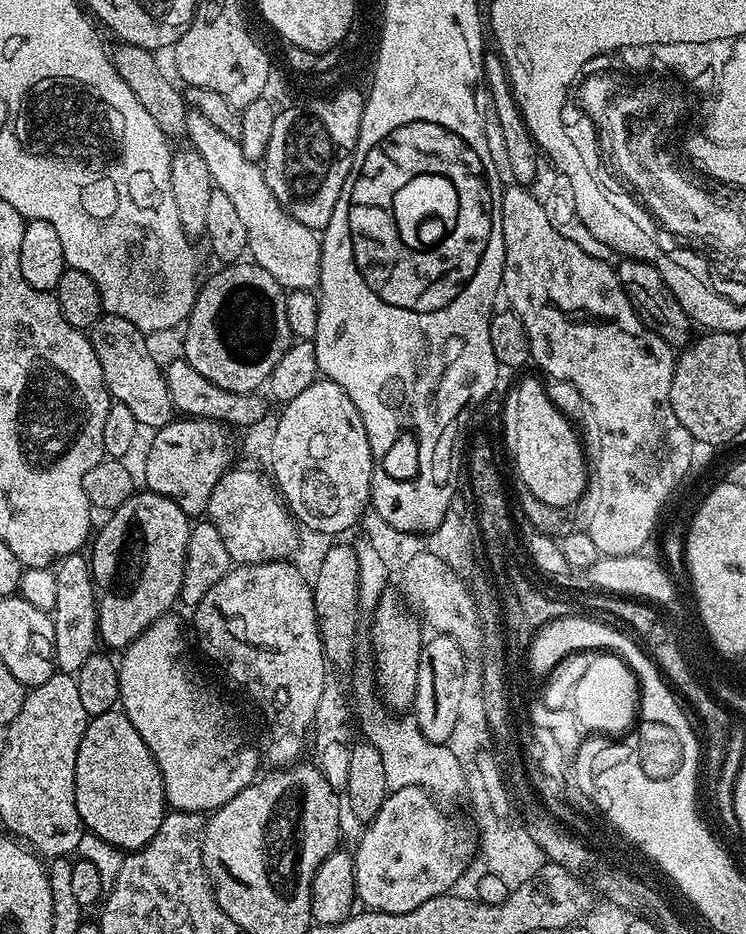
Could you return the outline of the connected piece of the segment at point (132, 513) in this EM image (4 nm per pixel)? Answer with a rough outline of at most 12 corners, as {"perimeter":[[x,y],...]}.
{"perimeter":[[147,490],[90,544],[99,639],[177,607],[192,524]]}

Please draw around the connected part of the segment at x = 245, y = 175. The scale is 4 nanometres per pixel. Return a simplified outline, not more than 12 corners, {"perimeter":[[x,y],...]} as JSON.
{"perimeter":[[202,114],[186,140],[246,225],[247,255],[285,290],[320,283],[321,237]]}

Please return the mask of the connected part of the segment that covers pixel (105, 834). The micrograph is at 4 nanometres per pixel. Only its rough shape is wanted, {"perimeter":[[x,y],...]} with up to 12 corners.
{"perimeter":[[122,710],[89,719],[74,766],[85,829],[125,853],[166,814]]}

